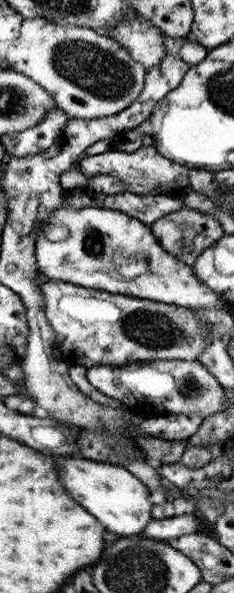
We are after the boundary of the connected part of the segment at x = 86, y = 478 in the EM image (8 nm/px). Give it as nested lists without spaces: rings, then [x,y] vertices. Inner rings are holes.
[[[66,455],[60,456],[60,460],[56,462],[56,470],[68,494],[76,498],[76,502],[80,502],[80,506],[84,506],[90,514],[94,514],[106,526],[106,530],[120,536],[132,536],[140,534],[152,520],[154,504],[148,500],[151,492],[126,467]]]

